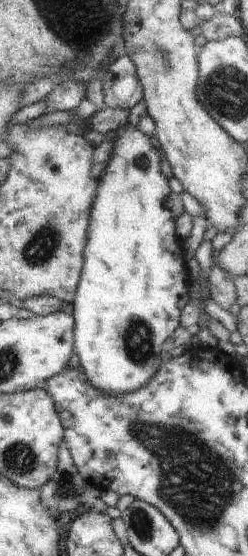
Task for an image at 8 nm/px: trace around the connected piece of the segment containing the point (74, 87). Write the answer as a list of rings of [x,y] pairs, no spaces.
[[[72,79],[60,83],[46,98],[46,113],[74,111],[86,97],[87,85]]]

